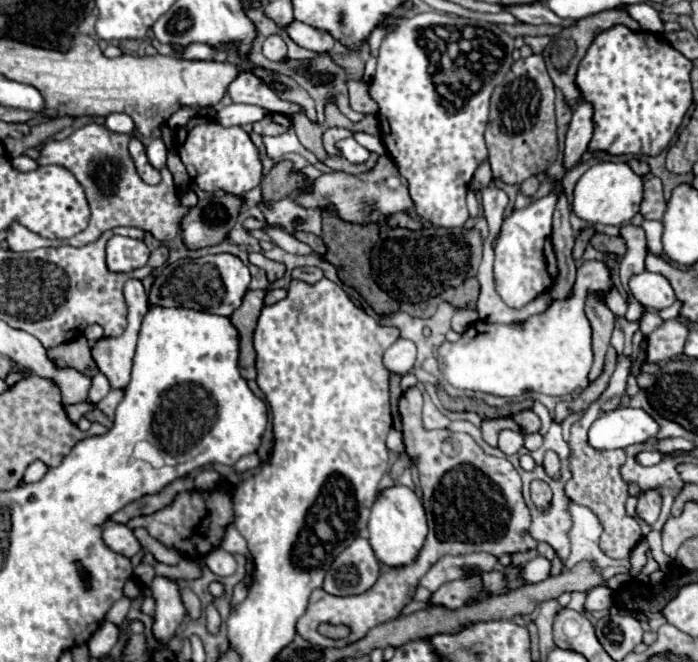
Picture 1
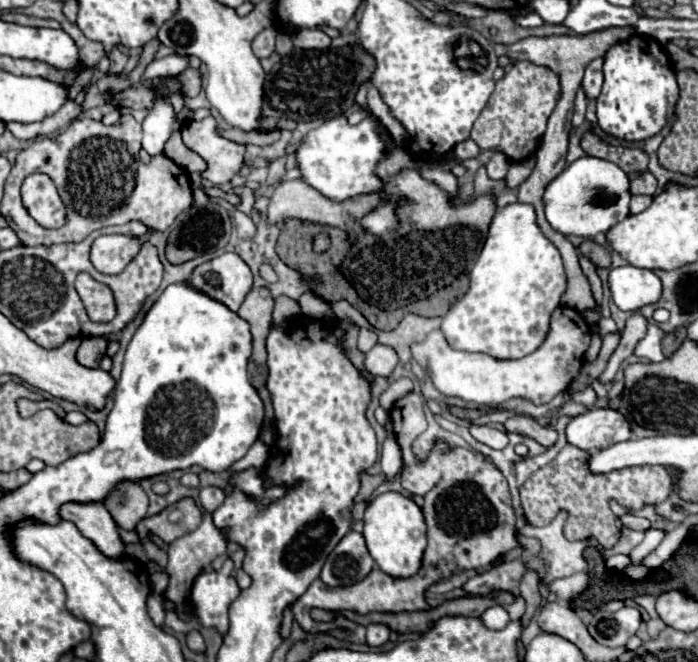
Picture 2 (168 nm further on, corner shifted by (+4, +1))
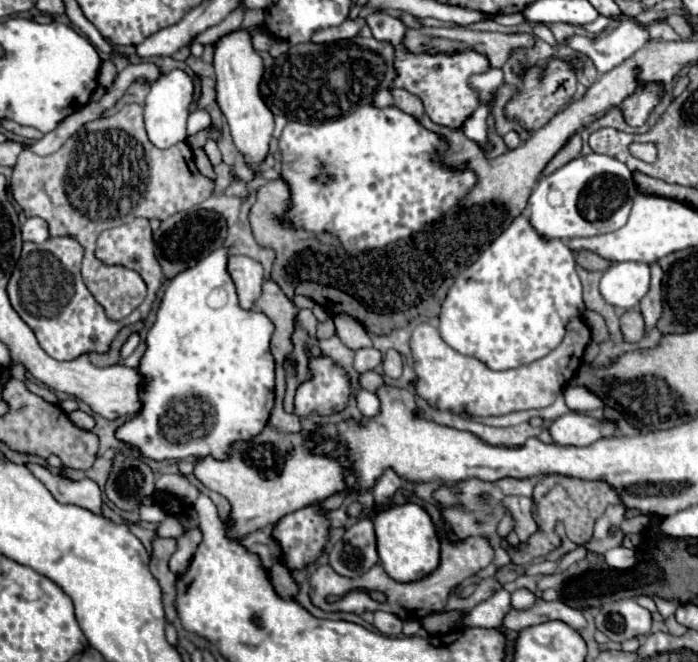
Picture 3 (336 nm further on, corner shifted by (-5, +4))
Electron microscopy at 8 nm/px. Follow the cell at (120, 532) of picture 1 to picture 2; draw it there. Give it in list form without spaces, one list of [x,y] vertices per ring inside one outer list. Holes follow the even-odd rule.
[[[68,502],[60,506],[60,516],[78,526],[106,556],[122,558],[124,542],[120,540],[118,526],[102,502]]]

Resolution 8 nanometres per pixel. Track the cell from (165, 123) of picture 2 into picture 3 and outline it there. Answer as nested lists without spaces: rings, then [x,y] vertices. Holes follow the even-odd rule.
[[[179,69],[163,73],[155,83],[151,83],[151,91],[145,99],[145,129],[149,141],[155,147],[167,149],[187,139],[187,113],[191,99],[193,99],[193,79]]]

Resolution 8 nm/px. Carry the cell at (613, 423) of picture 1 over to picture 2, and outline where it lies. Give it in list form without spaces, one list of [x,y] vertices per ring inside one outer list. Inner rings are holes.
[[[592,408],[586,414],[570,418],[566,426],[568,444],[586,452],[604,450],[628,438],[632,438],[632,430],[626,418],[610,408]]]

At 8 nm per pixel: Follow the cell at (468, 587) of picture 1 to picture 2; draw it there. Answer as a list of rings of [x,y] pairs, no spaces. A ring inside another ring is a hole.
[[[522,560],[512,562],[498,562],[488,572],[478,574],[466,582],[466,590],[470,594],[488,594],[492,590],[508,590],[516,592],[518,584],[526,572],[526,566]]]

